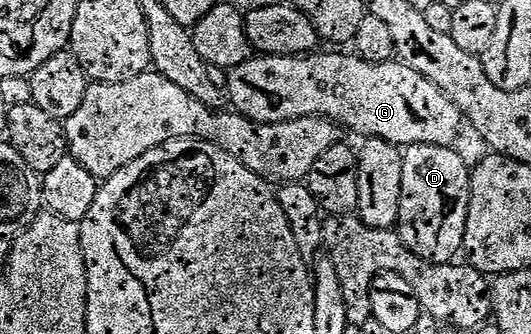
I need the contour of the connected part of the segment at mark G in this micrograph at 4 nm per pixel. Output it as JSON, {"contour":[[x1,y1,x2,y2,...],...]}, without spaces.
{"contour":[[314,52,312,54,275,54,272,56,251,56,243,64,239,64,231,71,228,71,229,88,227,86,227,98,231,103,232,109,238,114,242,114,244,118,250,118,252,122,290,122,291,120,299,120,300,118,329,118,338,126,346,131,354,130,355,133,361,134,362,139,382,138,389,141,393,146,404,148,406,146,418,146,419,144,431,144,432,146,452,146,457,134,461,131,463,119,459,108,455,108,455,104,451,104,451,100,447,100,447,96,443,92,439,92,439,88,435,88,435,84,431,84,431,80,427,80,427,76,419,76,419,72,415,72,415,68,407,68,399,60,384,62,383,64,371,64,367,60,357,57,356,53,349,54,321,54,322,52]]}

